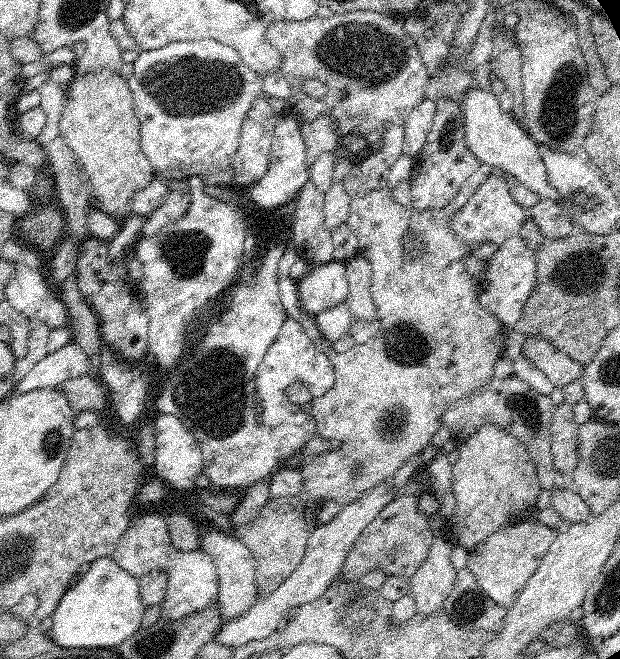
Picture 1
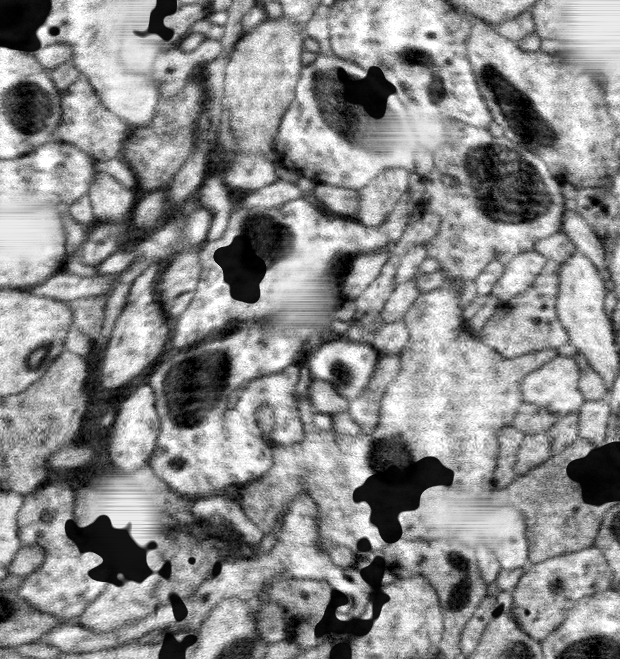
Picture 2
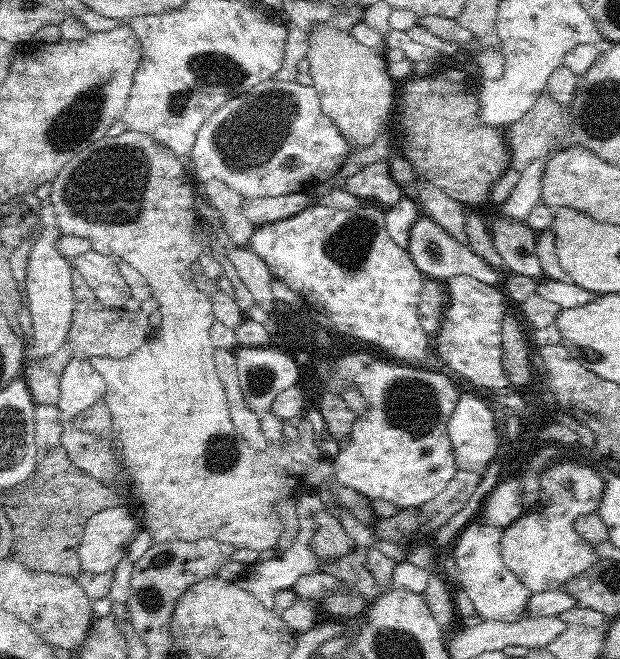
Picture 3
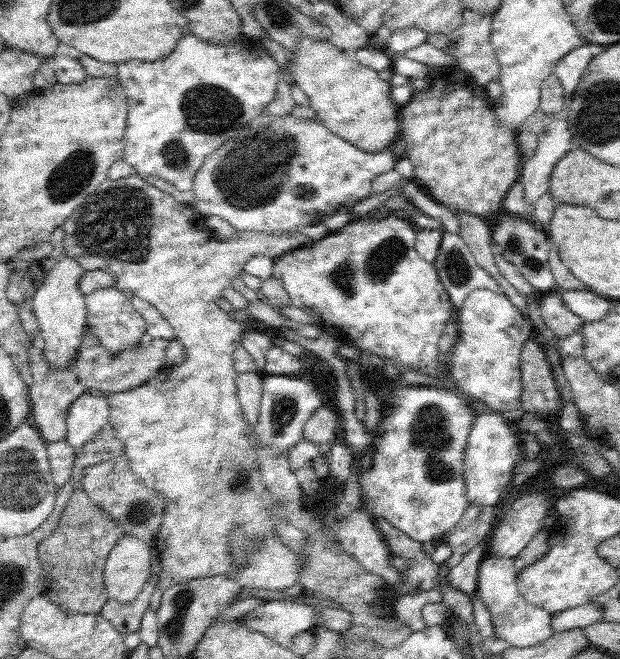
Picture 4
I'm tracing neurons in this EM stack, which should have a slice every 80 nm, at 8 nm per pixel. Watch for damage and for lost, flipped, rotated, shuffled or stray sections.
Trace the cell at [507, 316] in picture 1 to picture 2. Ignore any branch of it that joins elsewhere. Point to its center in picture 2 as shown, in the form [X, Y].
[534, 450]

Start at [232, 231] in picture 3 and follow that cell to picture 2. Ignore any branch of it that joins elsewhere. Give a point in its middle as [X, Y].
[375, 201]

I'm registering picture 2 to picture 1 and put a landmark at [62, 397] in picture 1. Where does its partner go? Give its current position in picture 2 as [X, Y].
[79, 318]

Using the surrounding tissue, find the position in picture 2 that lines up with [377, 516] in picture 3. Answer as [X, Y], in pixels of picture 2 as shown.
[243, 506]

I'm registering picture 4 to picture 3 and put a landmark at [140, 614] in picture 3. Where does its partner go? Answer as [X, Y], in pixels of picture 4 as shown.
[165, 649]

